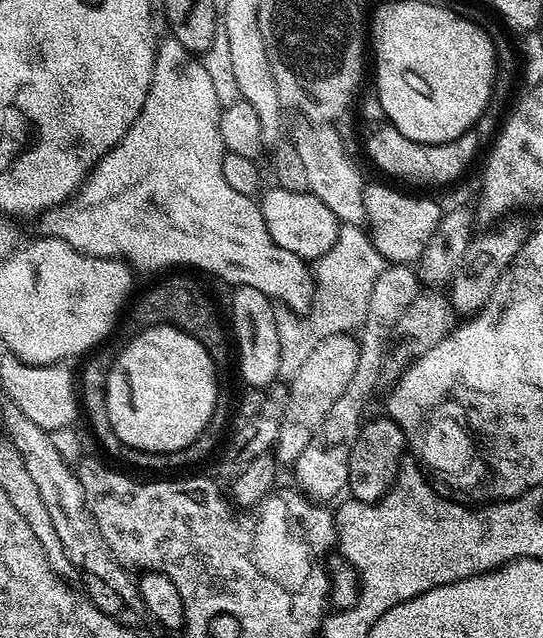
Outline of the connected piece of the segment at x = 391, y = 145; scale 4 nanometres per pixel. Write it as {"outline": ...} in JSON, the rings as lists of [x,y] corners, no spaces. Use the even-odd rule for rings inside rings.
{"outline":[[[369,93],[369,96],[361,103],[361,123],[365,126],[365,151],[369,154],[369,159],[382,171],[390,180],[402,179],[405,183],[418,183],[421,187],[441,187],[444,183],[453,183],[469,166],[473,163],[473,158],[477,155],[477,150],[481,146],[488,144],[490,140],[497,135],[499,130],[499,118],[493,112],[493,109],[482,110],[479,121],[473,123],[471,129],[467,129],[459,137],[455,137],[446,143],[420,143],[419,141],[411,141],[407,137],[403,137],[403,133],[399,129],[395,129],[395,125],[388,121],[383,121],[381,114],[381,103],[377,100],[376,94]]]}

